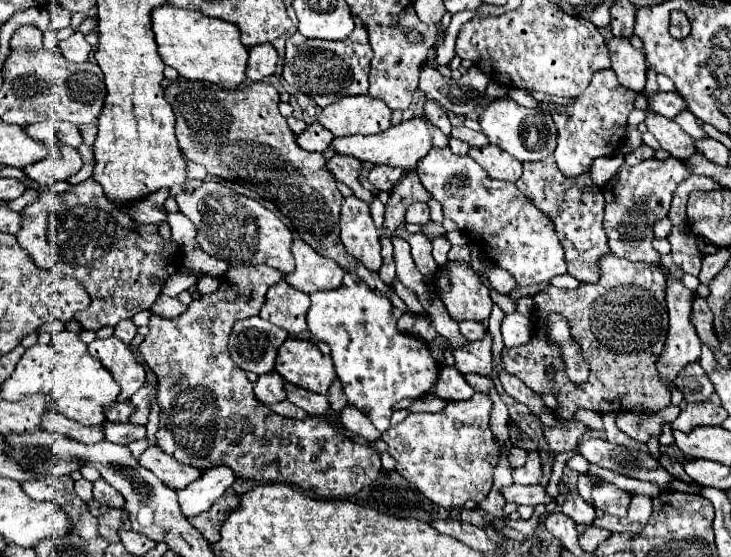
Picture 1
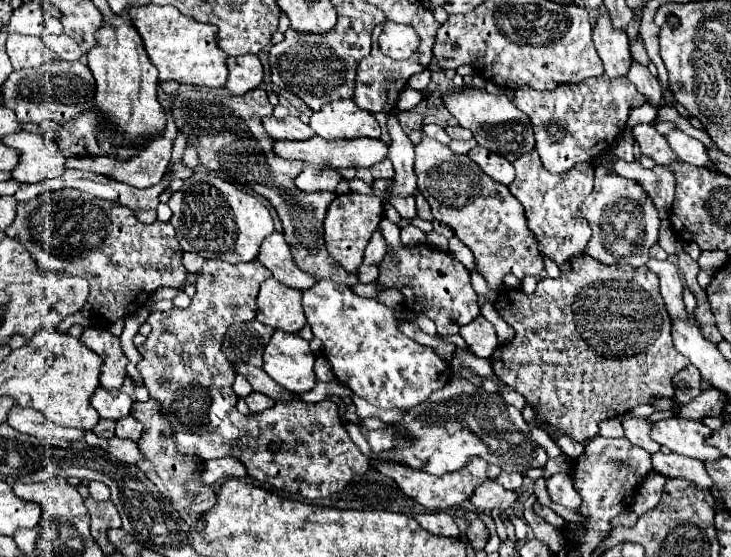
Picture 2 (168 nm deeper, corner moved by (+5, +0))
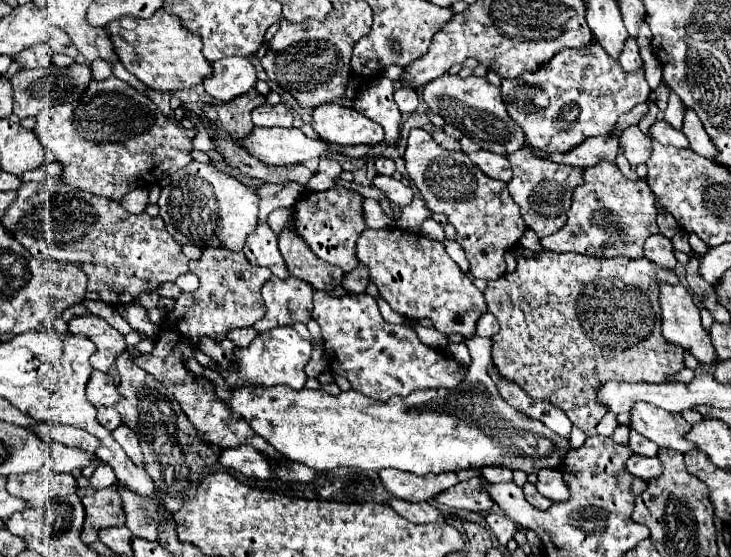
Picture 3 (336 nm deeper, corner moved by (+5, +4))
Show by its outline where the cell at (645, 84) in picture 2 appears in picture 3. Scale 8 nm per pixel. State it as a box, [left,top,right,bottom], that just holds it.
[619,37,643,73]

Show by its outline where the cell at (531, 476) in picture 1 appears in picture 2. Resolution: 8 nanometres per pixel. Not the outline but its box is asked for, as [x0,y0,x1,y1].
[495,473,523,491]

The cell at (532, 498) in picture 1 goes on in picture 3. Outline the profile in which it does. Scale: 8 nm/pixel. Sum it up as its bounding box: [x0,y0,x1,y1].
[437,475,493,513]

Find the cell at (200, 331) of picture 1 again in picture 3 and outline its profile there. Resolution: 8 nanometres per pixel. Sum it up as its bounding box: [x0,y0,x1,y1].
[137,247,323,483]

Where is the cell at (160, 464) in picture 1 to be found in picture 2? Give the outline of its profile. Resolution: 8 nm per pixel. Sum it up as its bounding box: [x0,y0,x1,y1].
[83,431,143,463]

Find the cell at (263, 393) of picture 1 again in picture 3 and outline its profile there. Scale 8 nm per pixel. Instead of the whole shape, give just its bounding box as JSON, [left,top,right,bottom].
[229,337,569,475]

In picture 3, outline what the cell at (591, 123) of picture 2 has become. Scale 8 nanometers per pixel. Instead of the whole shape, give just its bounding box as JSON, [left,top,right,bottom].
[501,43,649,155]

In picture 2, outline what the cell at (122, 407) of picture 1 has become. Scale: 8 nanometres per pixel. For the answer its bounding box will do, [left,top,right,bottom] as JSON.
[91,387,131,419]

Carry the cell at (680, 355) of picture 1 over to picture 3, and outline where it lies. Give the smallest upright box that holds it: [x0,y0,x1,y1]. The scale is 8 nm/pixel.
[645,235,675,269]

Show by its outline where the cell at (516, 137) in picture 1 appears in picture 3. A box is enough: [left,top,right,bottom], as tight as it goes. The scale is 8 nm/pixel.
[421,73,525,157]

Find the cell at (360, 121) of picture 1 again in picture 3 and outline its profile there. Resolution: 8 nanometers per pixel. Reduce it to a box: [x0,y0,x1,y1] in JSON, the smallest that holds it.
[313,103,383,145]

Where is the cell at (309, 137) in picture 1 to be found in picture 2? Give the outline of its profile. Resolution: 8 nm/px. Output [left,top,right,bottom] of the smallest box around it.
[263,115,313,141]

